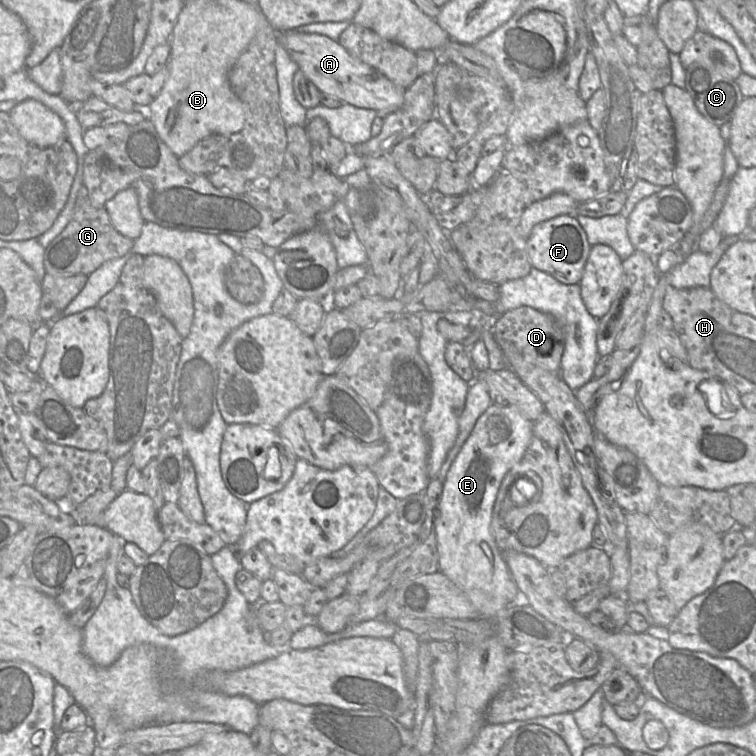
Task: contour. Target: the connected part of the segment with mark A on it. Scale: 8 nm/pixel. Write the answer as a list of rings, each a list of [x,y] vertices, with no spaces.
[[[292,30],[280,32],[280,44],[322,94],[329,94],[354,106],[374,109],[382,118],[401,108],[404,103],[406,89],[395,85],[375,68],[353,57],[338,40],[321,34]]]

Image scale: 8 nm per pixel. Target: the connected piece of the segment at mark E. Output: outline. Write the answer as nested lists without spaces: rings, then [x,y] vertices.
[[[491,404],[483,414],[478,418],[472,432],[465,440],[463,446],[455,457],[453,463],[451,464],[445,481],[443,483],[442,497],[438,506],[438,515],[434,523],[435,537],[437,541],[437,551],[438,551],[438,571],[443,573],[448,579],[455,583],[461,590],[465,592],[475,609],[478,613],[478,618],[494,618],[497,614],[507,608],[509,604],[514,600],[518,593],[518,588],[514,582],[508,567],[503,559],[503,551],[501,551],[493,537],[491,531],[491,518],[493,506],[497,496],[497,492],[501,481],[503,480],[506,473],[516,465],[524,456],[528,445],[531,441],[533,433],[533,421],[524,417],[521,412],[515,406],[499,406]]]

